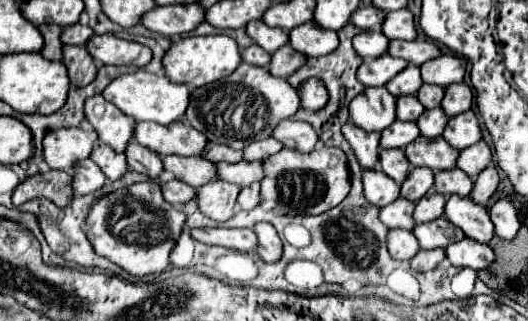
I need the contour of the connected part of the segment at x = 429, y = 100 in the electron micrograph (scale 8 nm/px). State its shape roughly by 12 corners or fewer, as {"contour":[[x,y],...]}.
{"contour":[[424,84],[418,100],[424,108],[438,108],[444,98],[444,88]]}

